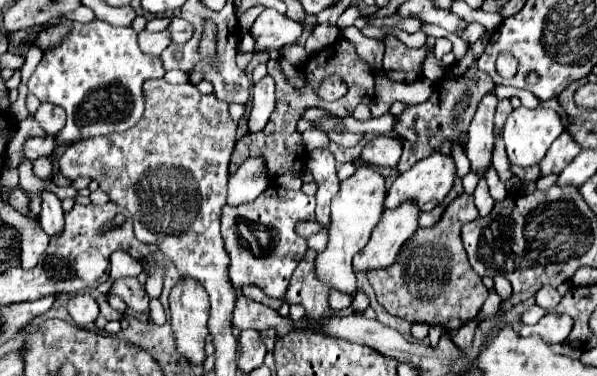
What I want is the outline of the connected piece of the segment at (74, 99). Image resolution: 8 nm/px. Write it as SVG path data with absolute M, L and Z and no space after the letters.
M94 19L88 25L72 23L70 31L64 35L64 39L48 49L32 73L28 81L28 91L34 93L40 101L56 103L66 111L66 127L60 135L56 135L60 147L70 145L76 139L86 137L98 137L98 135L110 135L116 131L126 131L136 125L136 121L144 115L144 91L142 85L146 79L160 79L164 77L166 69L162 67L160 57L152 57L140 51L136 41L136 31L130 27L112 27L106 21Z

